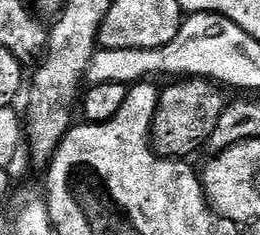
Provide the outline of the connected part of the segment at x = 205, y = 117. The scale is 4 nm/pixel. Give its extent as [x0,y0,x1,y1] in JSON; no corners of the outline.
[151,77,229,159]

